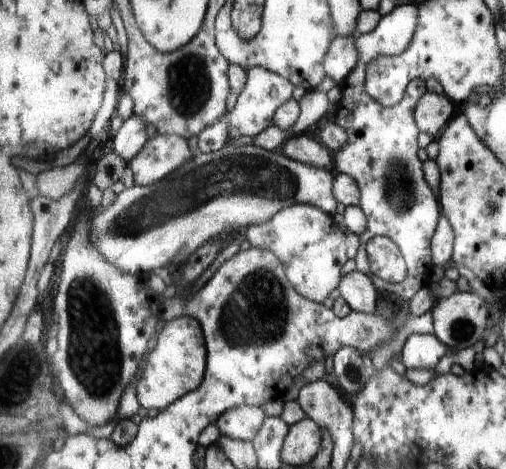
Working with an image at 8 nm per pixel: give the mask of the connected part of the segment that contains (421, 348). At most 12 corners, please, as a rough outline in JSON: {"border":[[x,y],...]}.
{"border":[[413,334],[403,370],[435,370],[449,354],[433,334]]}

